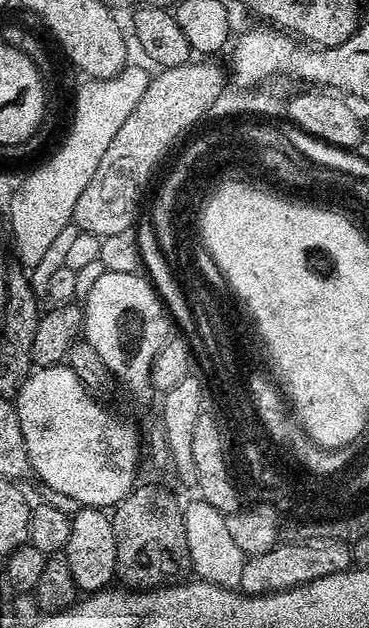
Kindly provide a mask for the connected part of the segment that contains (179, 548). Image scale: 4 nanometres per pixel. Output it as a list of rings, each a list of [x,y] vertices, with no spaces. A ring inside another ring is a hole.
[[[146,484],[135,487],[130,495],[124,497],[113,509],[112,519],[114,533],[116,534],[116,576],[126,583],[130,590],[149,590],[159,586],[165,586],[171,582],[183,579],[182,571],[187,571],[190,563],[188,554],[188,538],[184,534],[184,508],[170,492],[162,488],[153,488]]]

